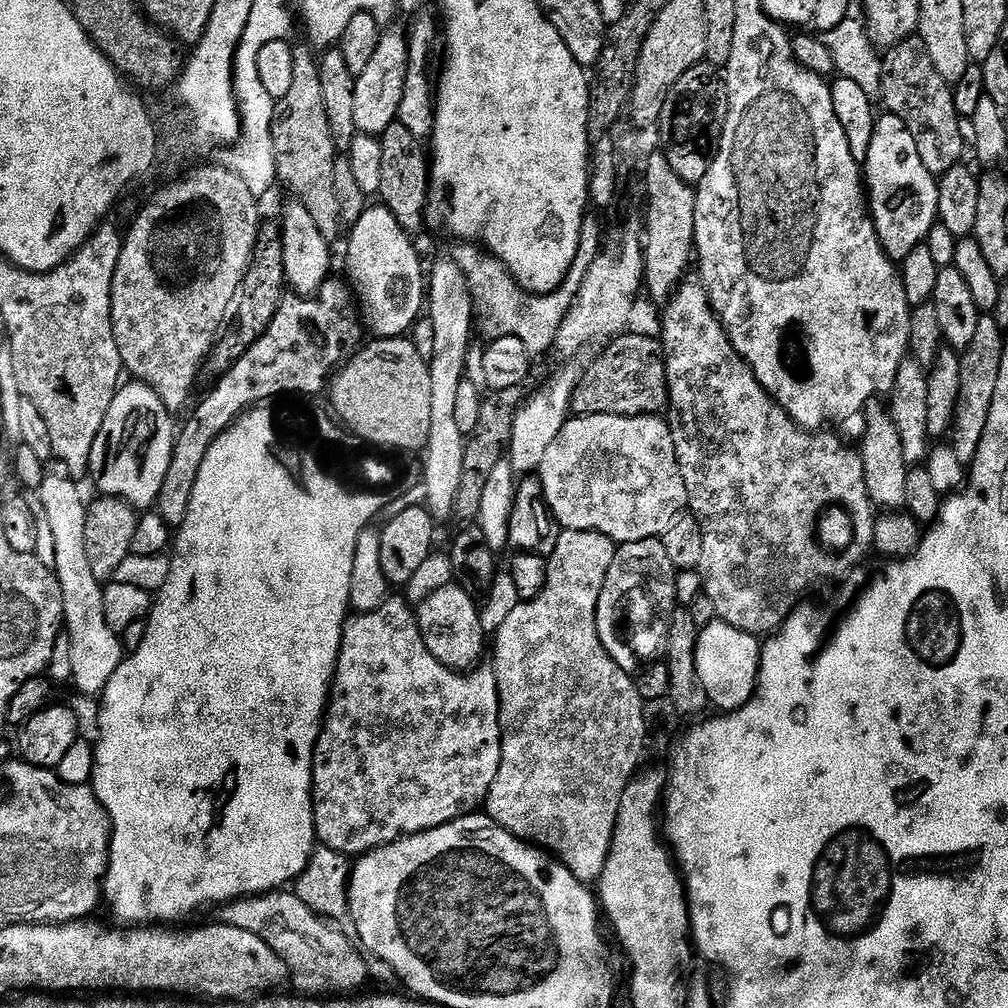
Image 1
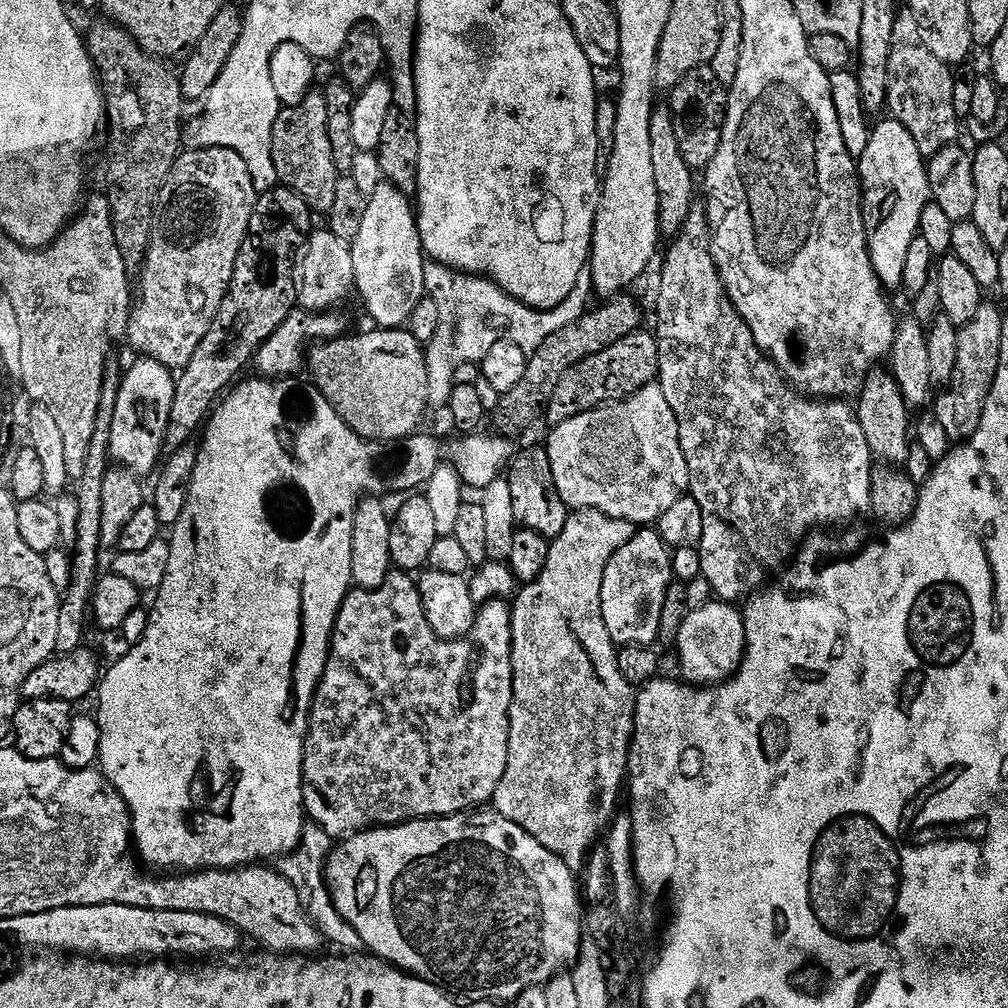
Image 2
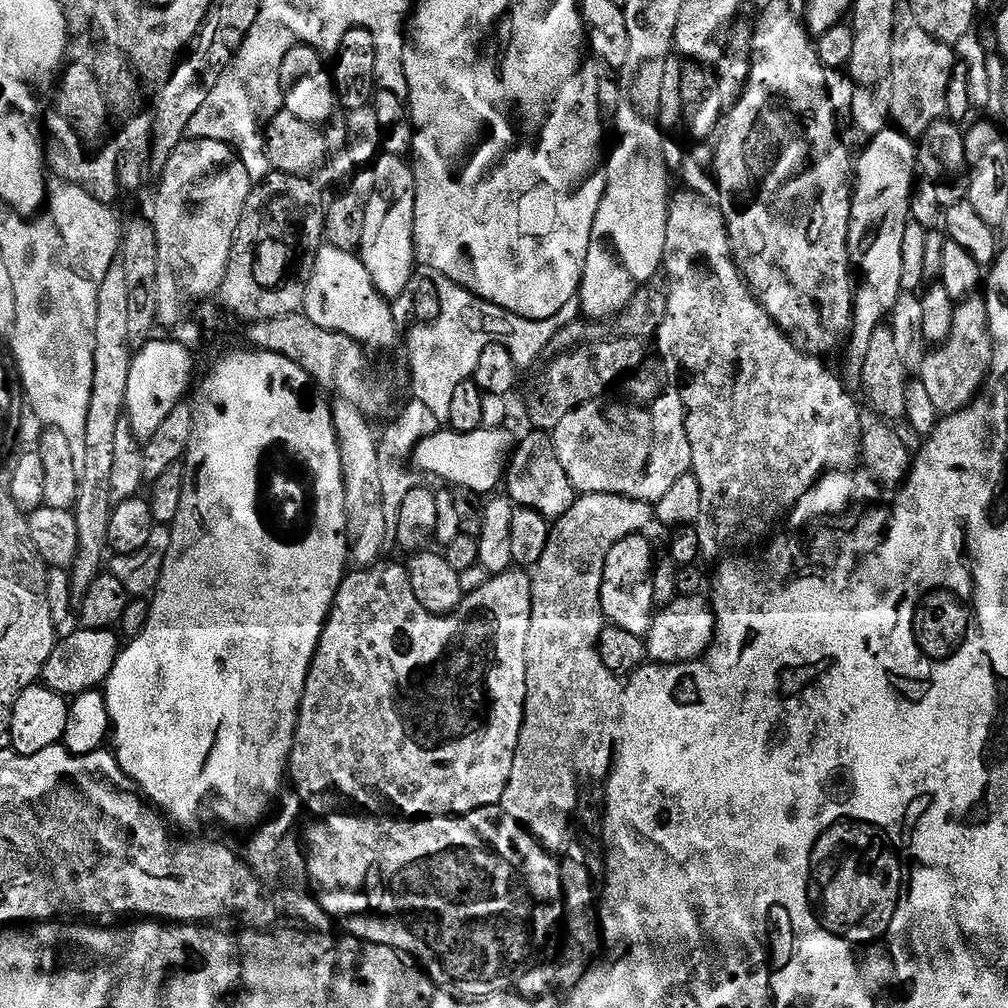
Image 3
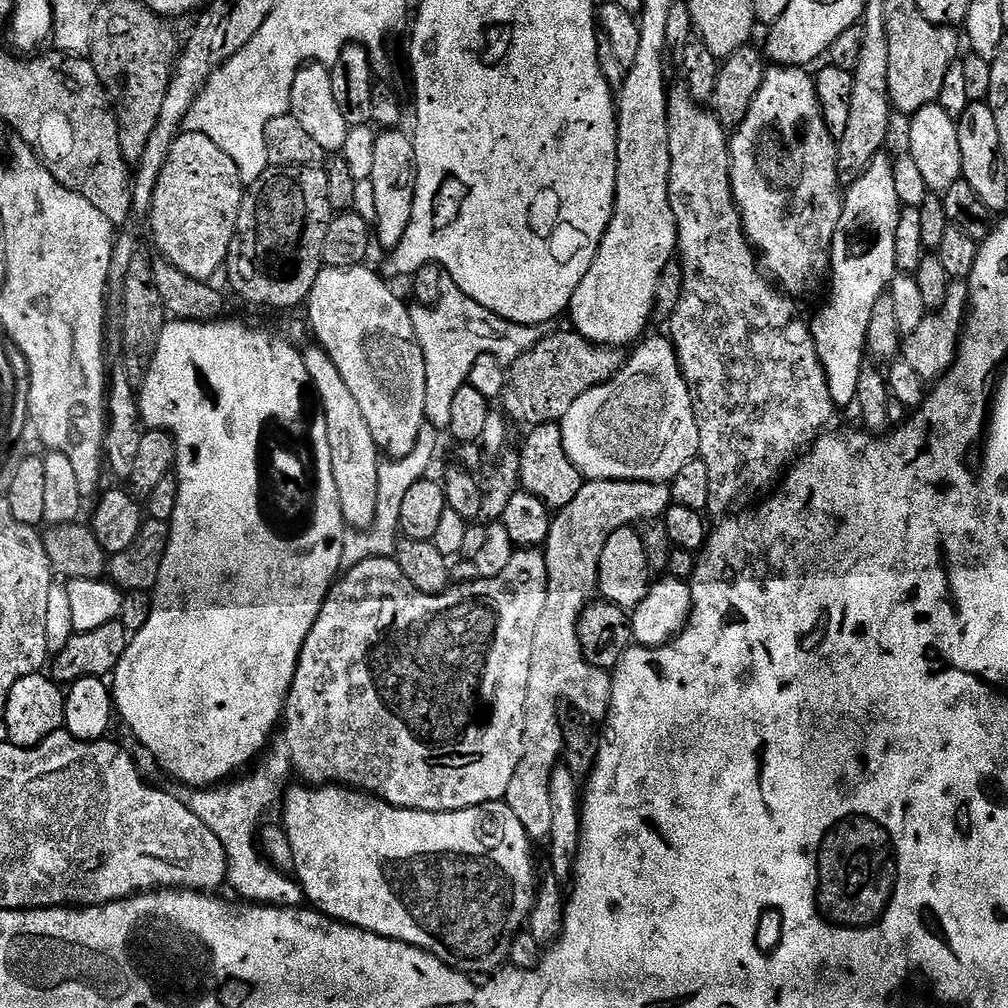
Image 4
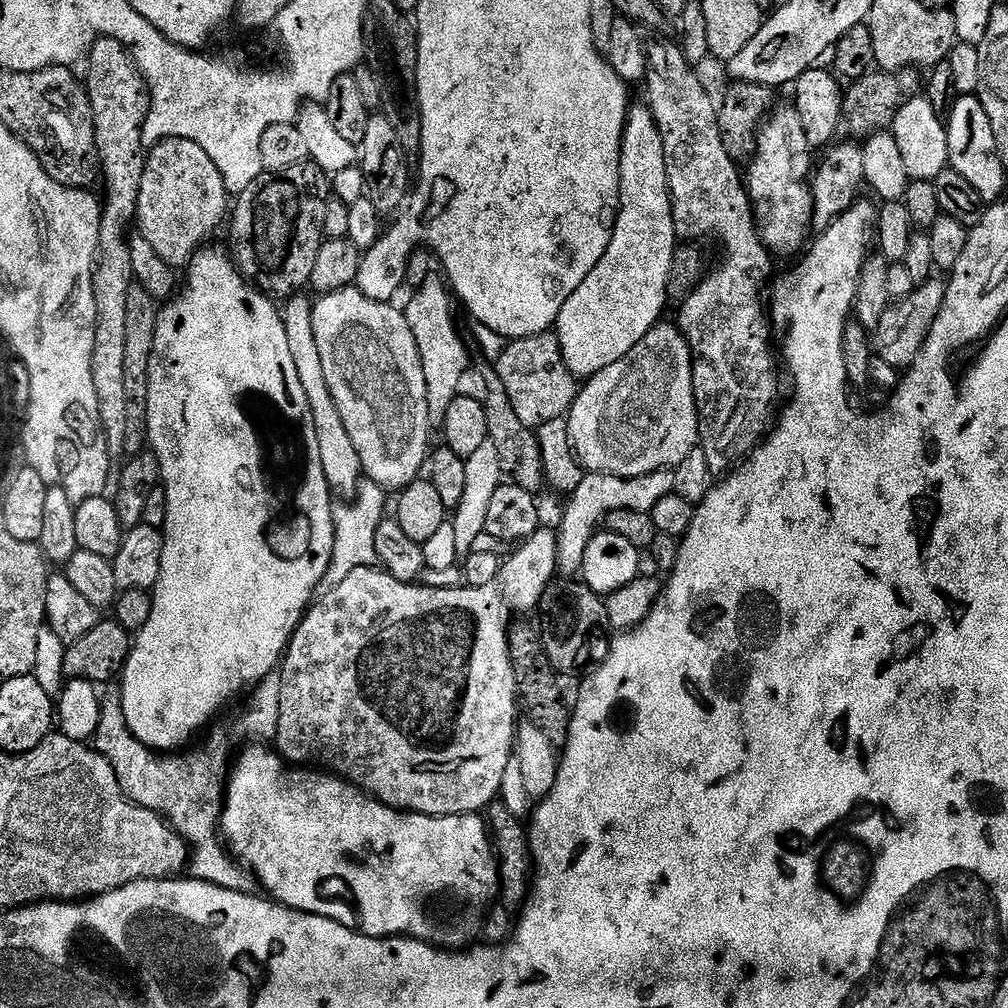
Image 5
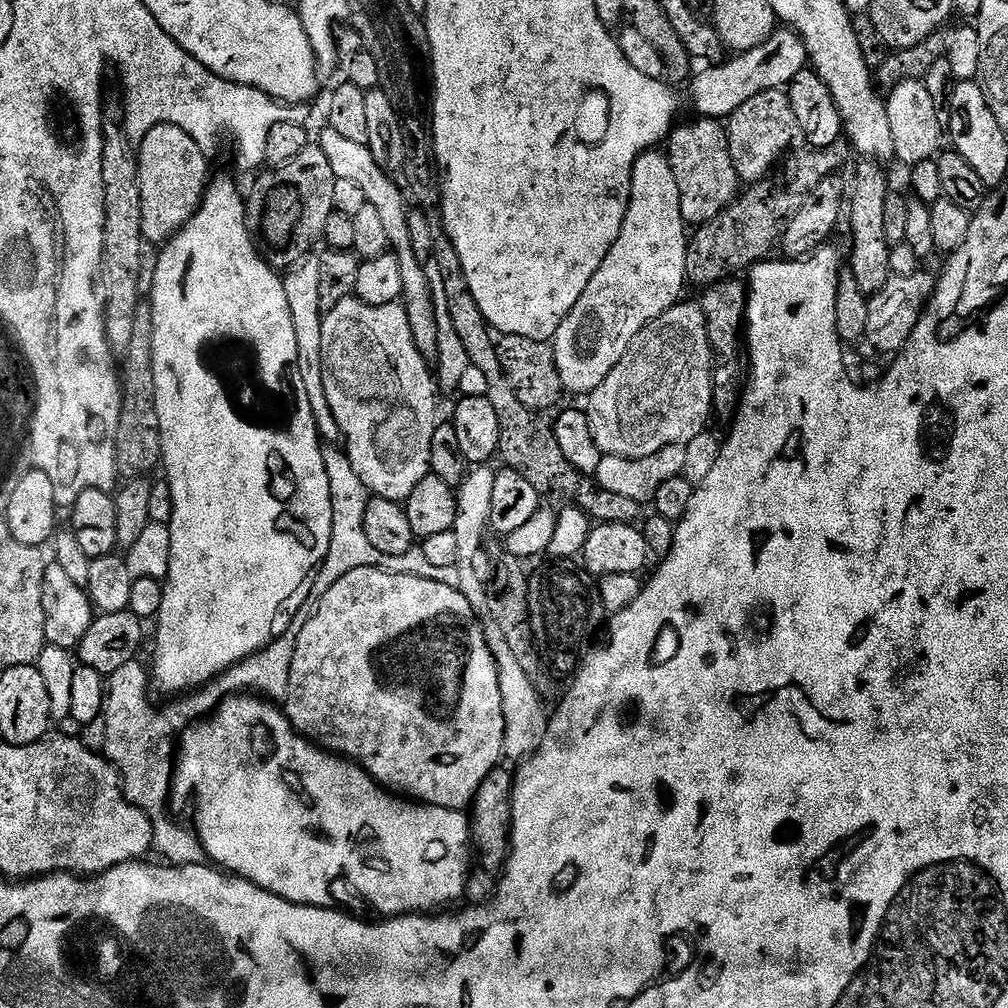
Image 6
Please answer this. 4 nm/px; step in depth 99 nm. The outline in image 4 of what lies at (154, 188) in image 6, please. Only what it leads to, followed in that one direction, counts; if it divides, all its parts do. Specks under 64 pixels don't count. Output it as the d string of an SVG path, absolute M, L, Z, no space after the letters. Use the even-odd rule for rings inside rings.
M181 131L170 148L170 158L158 180L152 203L152 236L160 247L159 255L192 279L211 281L216 271L225 267L230 242L236 237L236 223L240 217L240 203L246 188L240 182L240 167L206 134Z

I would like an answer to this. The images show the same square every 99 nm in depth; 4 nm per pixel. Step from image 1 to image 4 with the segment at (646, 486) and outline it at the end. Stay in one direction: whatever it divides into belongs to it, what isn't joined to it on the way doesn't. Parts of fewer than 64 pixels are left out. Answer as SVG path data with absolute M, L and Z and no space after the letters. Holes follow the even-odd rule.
M667 335L641 339L631 349L622 370L612 380L586 390L559 421L562 444L572 465L585 481L644 480L647 484L671 482L686 466L700 455L698 422L692 409L692 395L680 369L676 348Z

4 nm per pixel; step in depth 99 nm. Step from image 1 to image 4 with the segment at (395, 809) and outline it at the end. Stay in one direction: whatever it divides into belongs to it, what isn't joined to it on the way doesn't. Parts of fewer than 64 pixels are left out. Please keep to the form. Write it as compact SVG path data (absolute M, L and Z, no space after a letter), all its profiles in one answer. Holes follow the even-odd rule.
M536 548L516 550L506 570L497 577L449 586L437 596L426 594L412 585L410 578L402 574L399 564L392 558L374 557L362 561L354 569L347 569L343 576L333 583L310 634L306 634L294 682L284 703L282 744L288 750L288 759L295 775L297 772L304 779L301 781L312 786L349 786L377 796L395 808L419 812L461 812L467 808L477 808L479 804L503 801L507 786L523 756L523 715L526 714L527 682L530 677L532 633L527 627L516 627L520 624L520 616L533 626L545 609L549 584L545 553Z

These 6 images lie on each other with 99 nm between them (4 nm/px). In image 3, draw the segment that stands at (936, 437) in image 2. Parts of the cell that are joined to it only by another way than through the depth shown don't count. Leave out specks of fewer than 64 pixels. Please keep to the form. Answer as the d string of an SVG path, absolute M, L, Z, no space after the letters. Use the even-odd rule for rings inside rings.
M973 294L957 305L951 338L927 351L918 371L921 384L916 380L909 381L905 421L922 436L927 436L939 424L940 415L952 415L972 403L987 381L992 362L993 340L988 326L987 299Z

